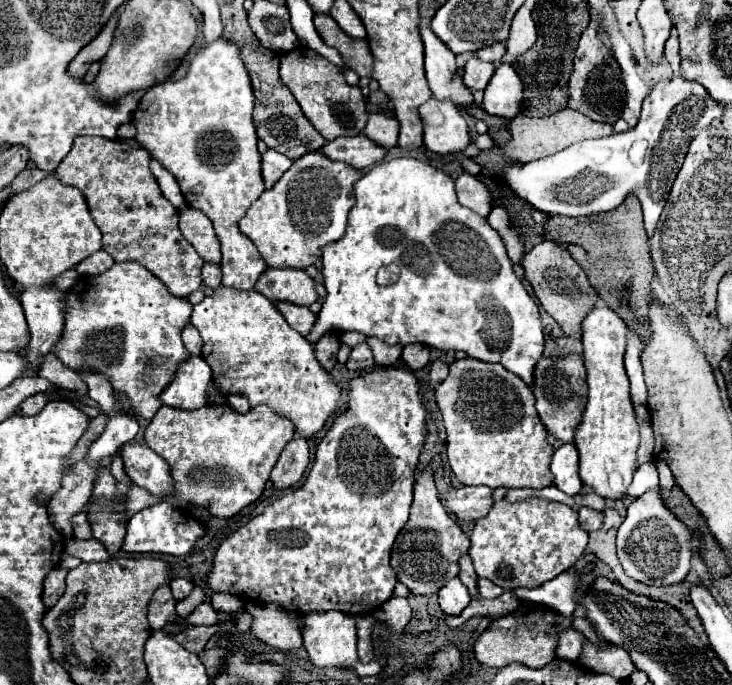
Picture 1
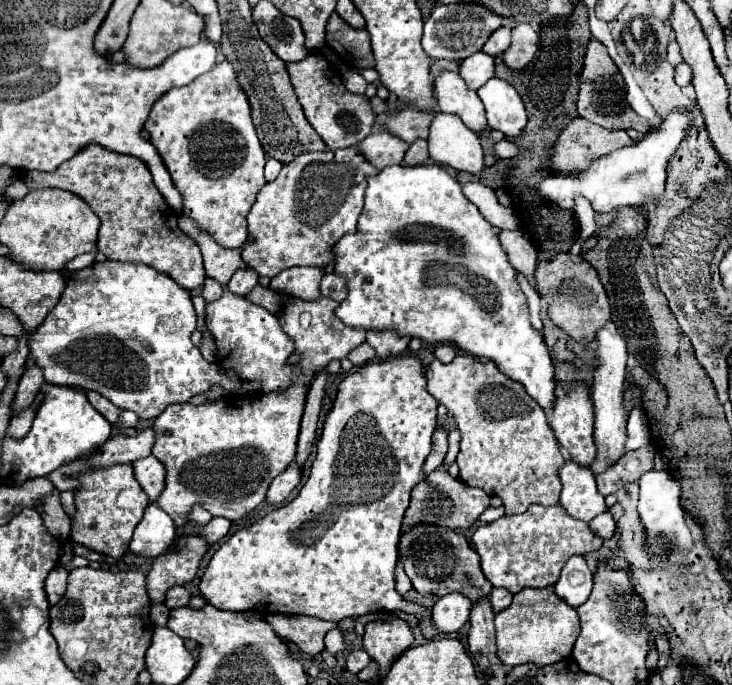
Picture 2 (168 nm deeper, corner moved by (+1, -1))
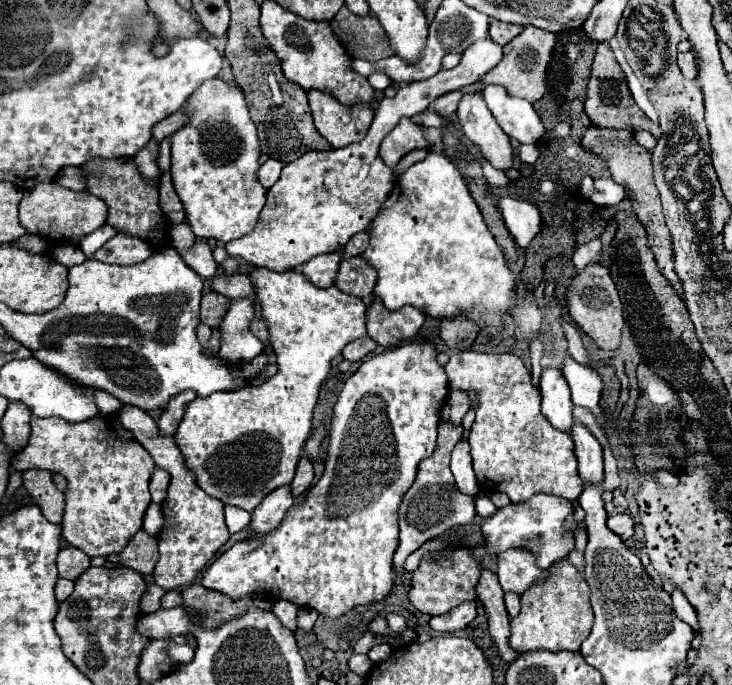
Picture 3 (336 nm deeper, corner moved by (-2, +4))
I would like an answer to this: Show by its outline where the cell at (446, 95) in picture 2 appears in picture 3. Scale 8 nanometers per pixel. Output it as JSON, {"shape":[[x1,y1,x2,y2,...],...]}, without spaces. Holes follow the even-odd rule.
{"shape":[[462,94,456,116,466,138,482,148,482,154,494,168,506,170,512,166,510,138,490,114,482,94]]}

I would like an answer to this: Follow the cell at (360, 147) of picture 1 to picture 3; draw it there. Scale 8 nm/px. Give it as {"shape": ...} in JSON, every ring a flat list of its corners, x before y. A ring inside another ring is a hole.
{"shape":[[402,118,398,126,382,140,380,144,380,156,388,168,394,168,404,154,408,154,414,148,426,148,426,138,422,134,422,128,410,120]]}

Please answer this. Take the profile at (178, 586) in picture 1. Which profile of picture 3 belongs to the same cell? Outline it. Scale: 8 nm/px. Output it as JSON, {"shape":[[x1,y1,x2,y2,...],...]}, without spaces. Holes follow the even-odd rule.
{"shape":[[170,590,162,596,162,608,174,608,182,604,182,594,178,590]]}

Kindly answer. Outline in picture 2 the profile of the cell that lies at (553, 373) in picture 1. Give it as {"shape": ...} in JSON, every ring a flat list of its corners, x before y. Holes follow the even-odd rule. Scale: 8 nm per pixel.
{"shape":[[575,383,575,391,567,399,555,401,549,413,549,425,571,459,581,467,591,467,597,455,593,441,593,405,581,383]]}

